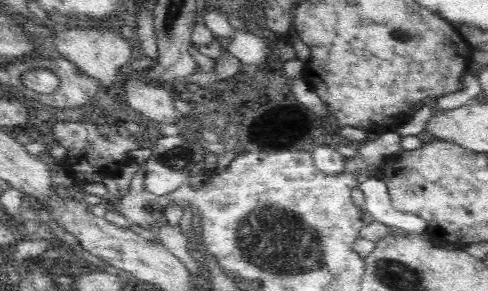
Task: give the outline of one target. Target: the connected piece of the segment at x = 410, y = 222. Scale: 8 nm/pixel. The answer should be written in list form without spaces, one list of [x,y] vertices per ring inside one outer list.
[[[372,176],[358,185],[365,194],[365,210],[373,216],[375,221],[388,227],[402,228],[407,233],[417,235],[422,235],[427,230],[427,222],[423,218],[393,208],[388,188],[383,181]]]

